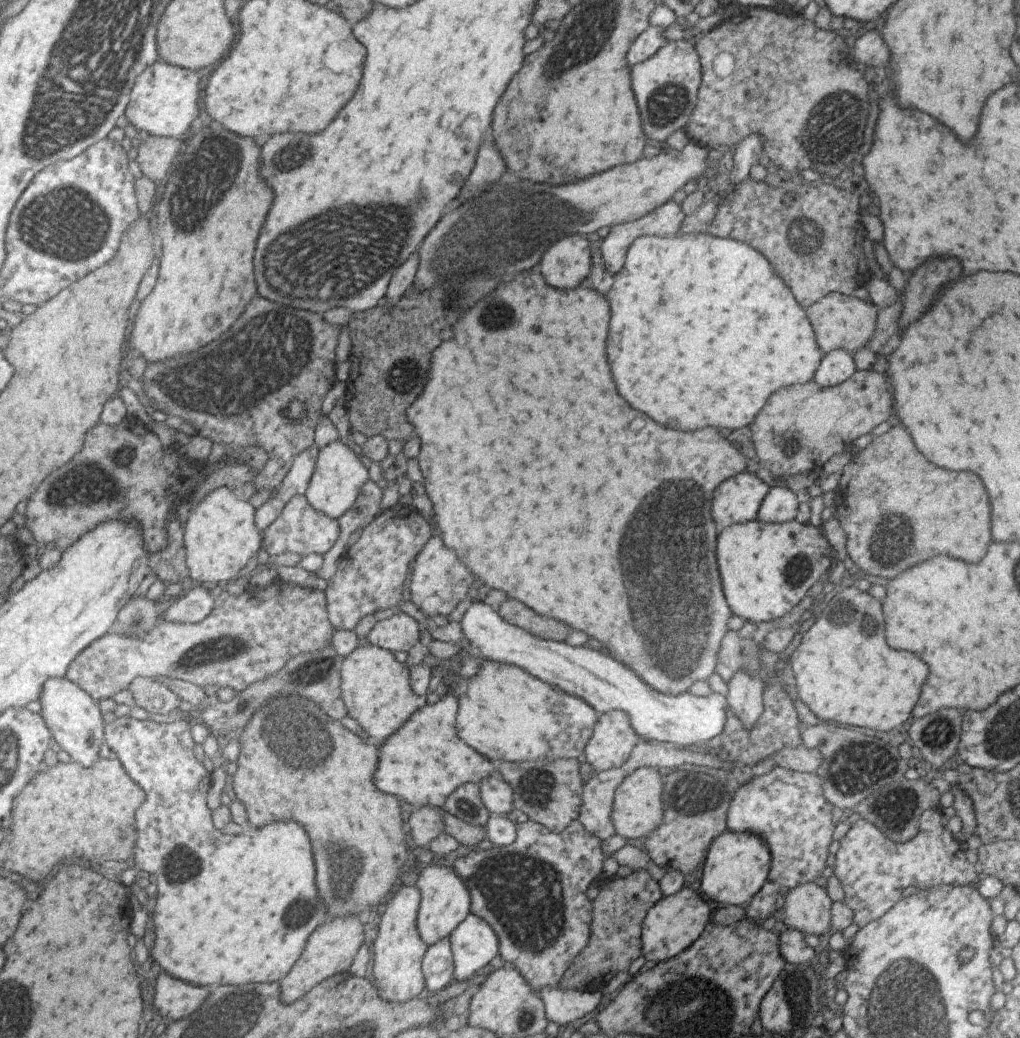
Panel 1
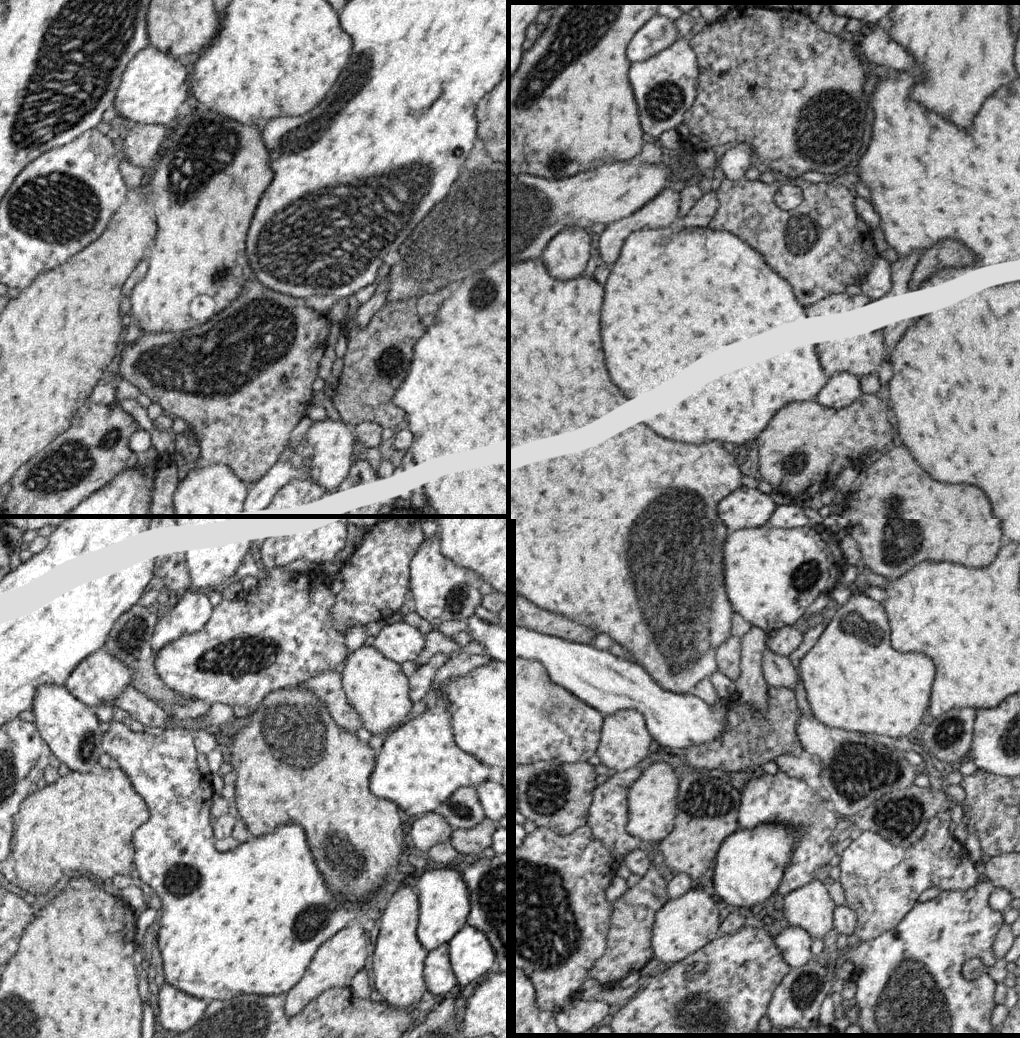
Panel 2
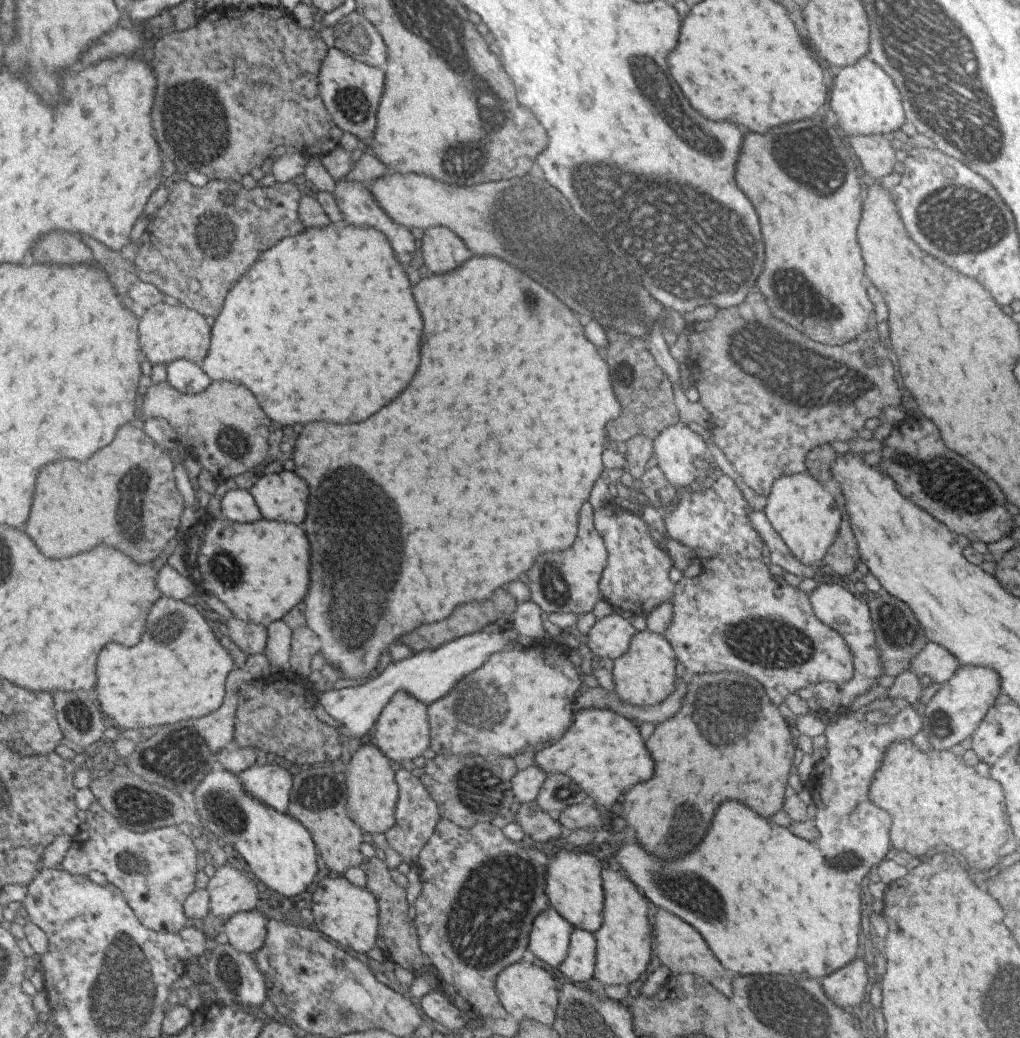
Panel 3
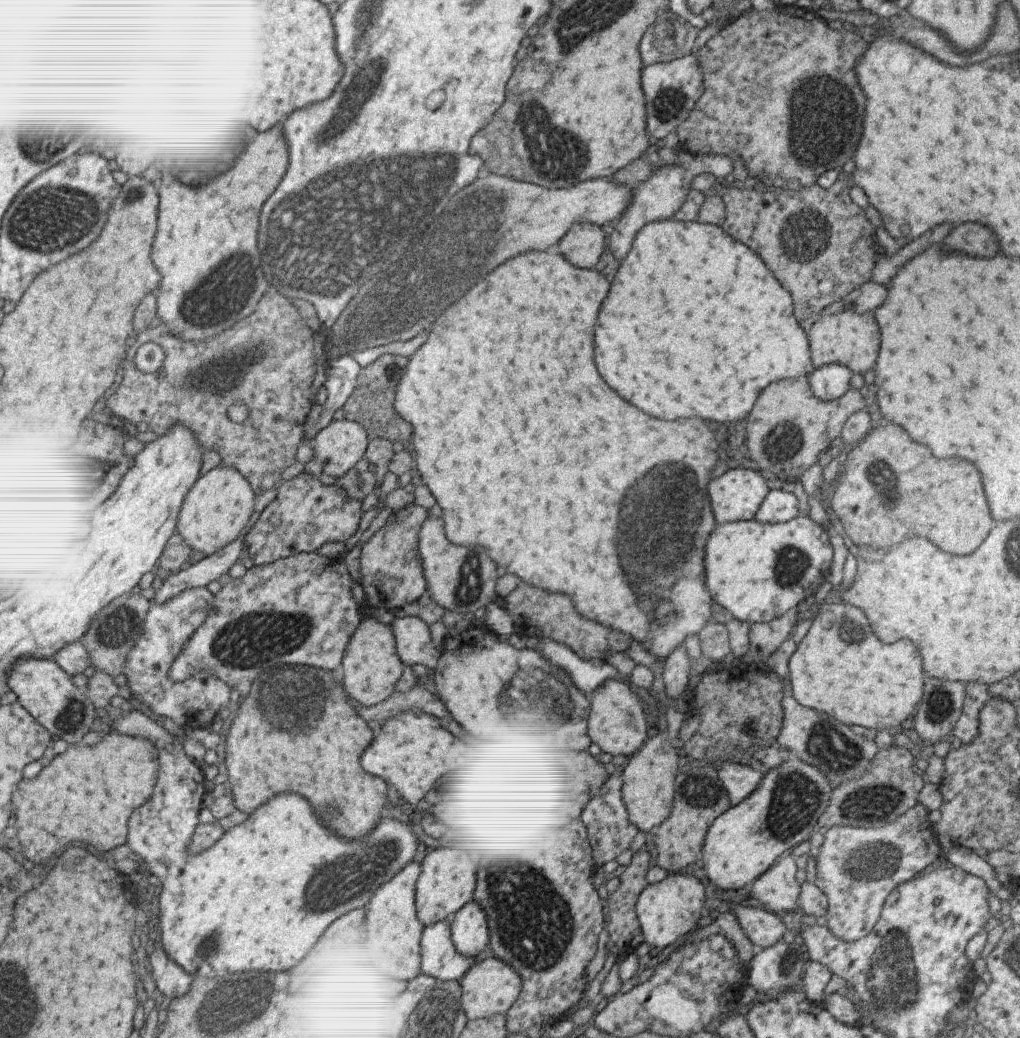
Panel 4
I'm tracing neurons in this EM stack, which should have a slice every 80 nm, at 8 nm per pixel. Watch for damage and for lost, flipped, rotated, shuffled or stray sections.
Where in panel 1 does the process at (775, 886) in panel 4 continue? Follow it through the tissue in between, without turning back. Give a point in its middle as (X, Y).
(806, 908)

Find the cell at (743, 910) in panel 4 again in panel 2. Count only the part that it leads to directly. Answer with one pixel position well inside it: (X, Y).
(793, 943)

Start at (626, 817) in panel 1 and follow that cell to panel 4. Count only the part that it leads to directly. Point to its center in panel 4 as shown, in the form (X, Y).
(648, 791)

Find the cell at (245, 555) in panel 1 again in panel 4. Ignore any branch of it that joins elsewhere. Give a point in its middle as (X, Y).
(215, 510)

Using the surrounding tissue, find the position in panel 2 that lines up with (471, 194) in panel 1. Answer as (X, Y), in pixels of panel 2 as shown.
(464, 181)

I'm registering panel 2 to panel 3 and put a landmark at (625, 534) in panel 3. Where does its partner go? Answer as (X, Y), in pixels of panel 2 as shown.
(393, 541)

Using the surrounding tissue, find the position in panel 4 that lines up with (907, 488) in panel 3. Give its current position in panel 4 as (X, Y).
(112, 488)

